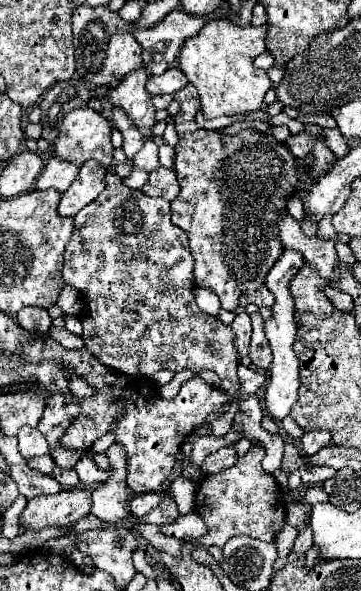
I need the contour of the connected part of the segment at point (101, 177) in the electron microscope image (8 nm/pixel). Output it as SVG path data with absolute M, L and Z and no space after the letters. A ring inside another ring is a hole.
M87 161L71 183L71 187L61 195L59 215L75 217L77 211L95 201L97 195L105 189L105 175L107 169L103 165L99 165L97 161Z

